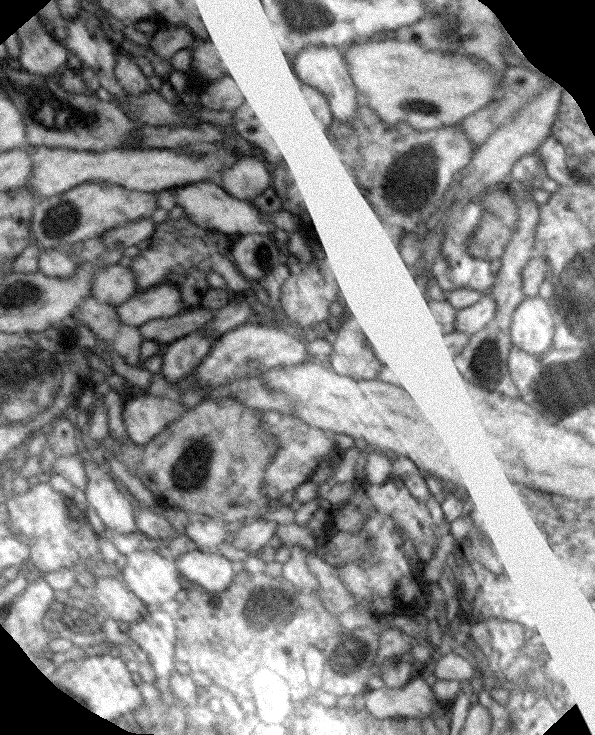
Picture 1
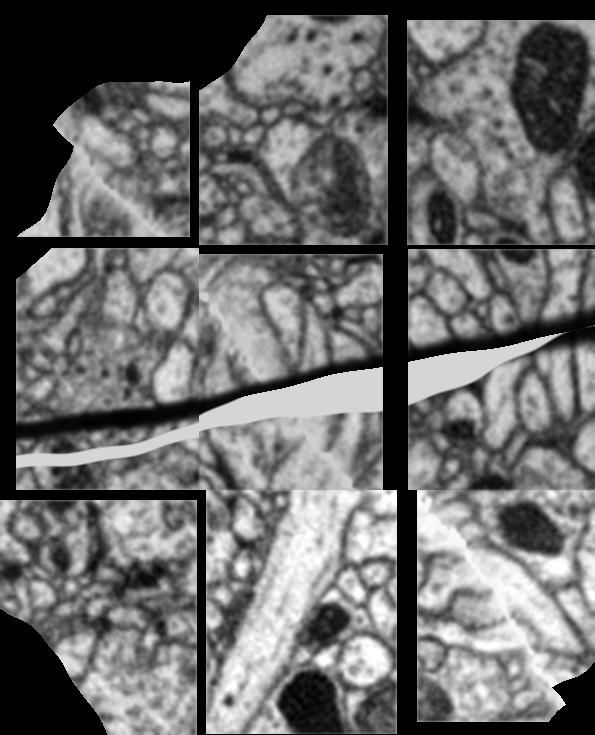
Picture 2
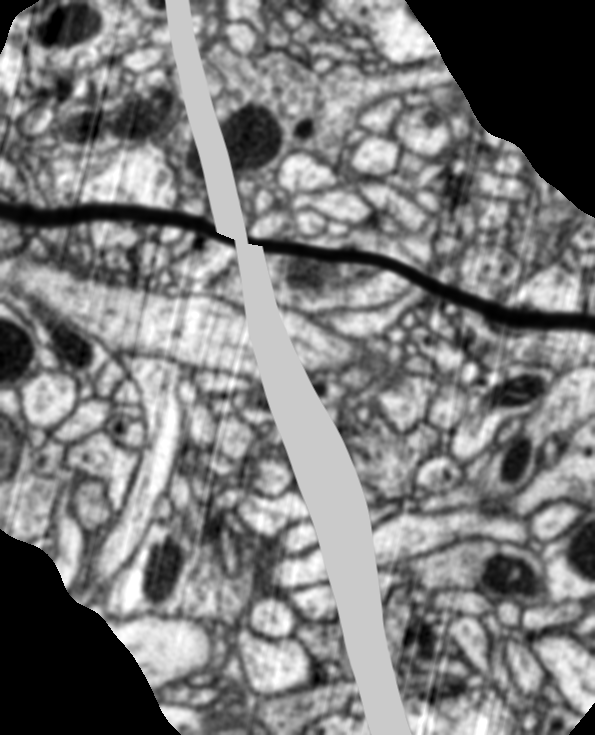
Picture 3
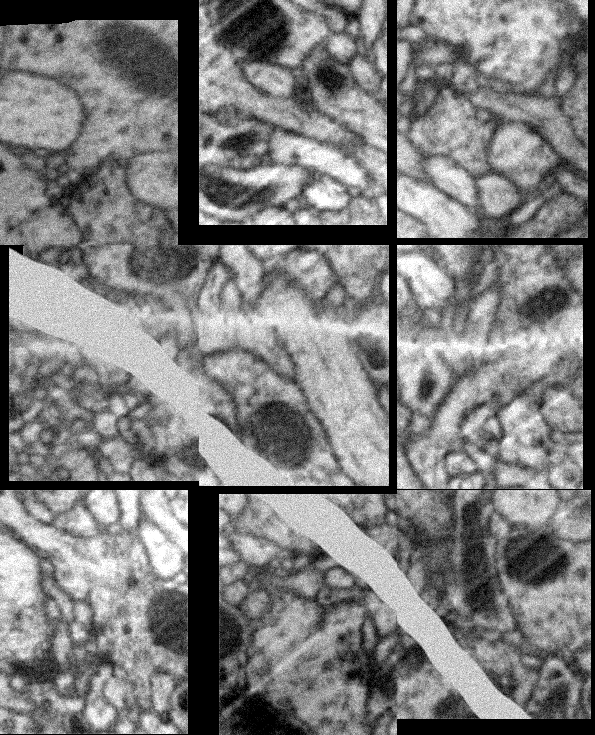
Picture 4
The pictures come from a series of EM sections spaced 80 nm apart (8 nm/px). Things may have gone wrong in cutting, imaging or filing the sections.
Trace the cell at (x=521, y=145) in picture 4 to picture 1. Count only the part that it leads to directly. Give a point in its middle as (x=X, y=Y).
(x=326, y=67)

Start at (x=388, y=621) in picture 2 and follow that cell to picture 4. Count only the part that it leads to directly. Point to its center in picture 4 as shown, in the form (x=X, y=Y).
(x=508, y=476)

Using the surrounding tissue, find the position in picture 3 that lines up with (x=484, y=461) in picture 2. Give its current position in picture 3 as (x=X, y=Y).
(x=239, y=501)

